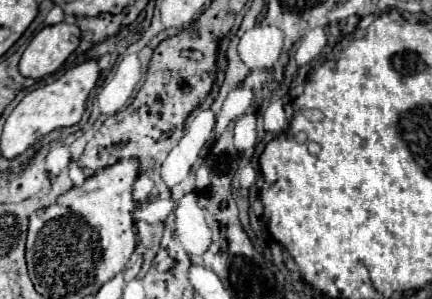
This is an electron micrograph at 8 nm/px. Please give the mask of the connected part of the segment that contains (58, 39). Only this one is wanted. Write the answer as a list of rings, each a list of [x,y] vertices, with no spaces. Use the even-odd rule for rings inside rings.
[[[57,23],[43,27],[27,45],[19,61],[19,73],[23,77],[41,79],[55,73],[65,59],[77,49],[81,31],[75,23]]]

